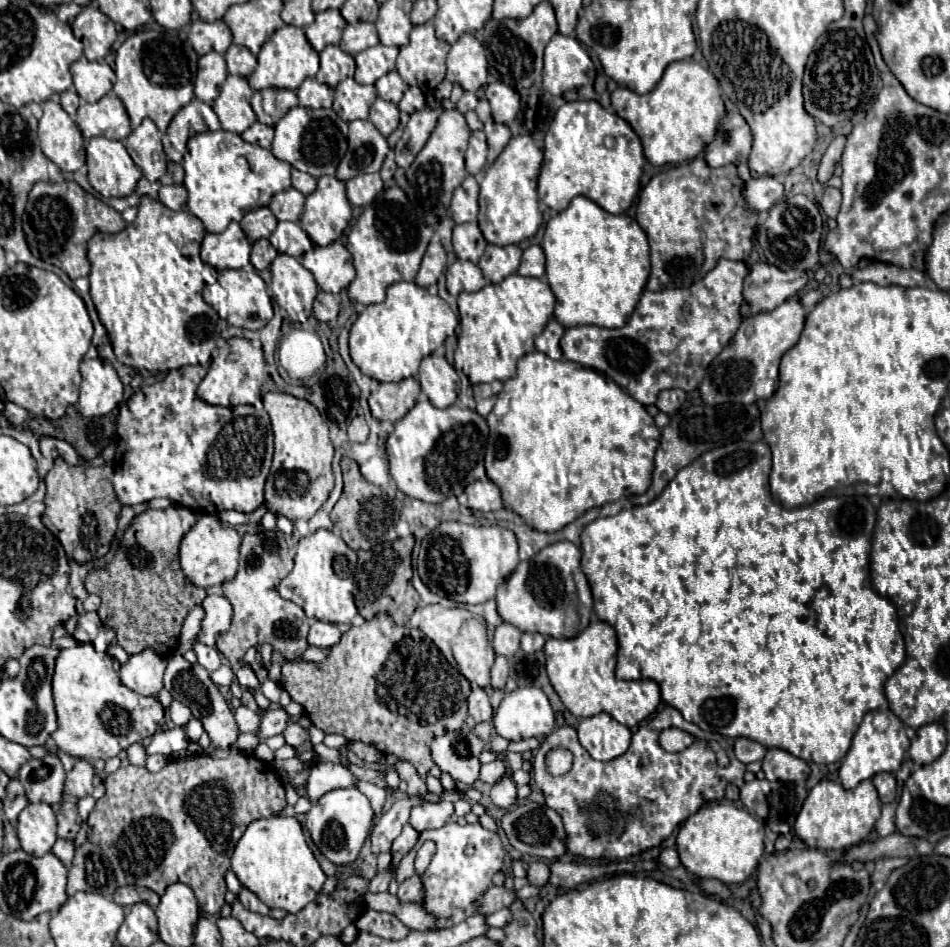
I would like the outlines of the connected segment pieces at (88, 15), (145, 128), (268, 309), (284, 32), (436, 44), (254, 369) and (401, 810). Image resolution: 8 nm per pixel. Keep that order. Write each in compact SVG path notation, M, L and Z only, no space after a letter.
M83 8L75 22L83 22L81 26L81 42L85 46L85 58L101 60L111 50L111 44L117 40L115 24L99 10L99 8Z
M145 118L141 126L137 126L123 144L149 182L157 182L167 172L167 158L161 146L161 132L149 118Z
M223 270L215 284L203 290L205 302L217 310L217 314L231 326L261 330L273 318L273 302L267 294L267 284L255 270Z
M283 26L279 28L273 38L269 38L259 56L257 56L257 68L255 72L249 76L249 86L253 90L261 90L261 88L287 88L287 90L297 90L301 86L301 82L307 76L315 76L319 70L319 54L309 46L307 38L305 38L305 30L297 28L297 26Z
M433 22L413 26L411 40L401 48L397 58L397 72L407 84L417 84L423 94L431 94L445 78L445 58L449 44L439 40Z
M229 338L223 348L219 348L217 356L211 360L209 372L201 380L197 388L197 396L211 406L239 406L239 404L255 404L261 398L261 386L265 382L265 358L263 350L255 348L245 338Z
M411 796L409 800L397 800L391 810L383 812L383 816L379 818L379 822L373 826L371 834L369 834L369 844L371 844L371 852L377 856L381 852L389 852L393 840L401 834L403 824L409 820L409 812L411 806L423 802L423 798L419 796Z

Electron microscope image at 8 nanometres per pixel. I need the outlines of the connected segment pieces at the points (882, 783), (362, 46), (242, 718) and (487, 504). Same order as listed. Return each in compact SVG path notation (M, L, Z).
M881 772L881 774L875 774L873 776L873 784L879 792L879 798L881 802L893 802L895 800L895 788L897 788L897 782L895 782L895 776L889 774L889 772Z
M357 22L357 24L349 24L343 30L343 38L341 38L341 50L345 50L347 54L355 56L371 46L379 44L379 36L375 30L375 24L371 22Z
M239 706L233 714L235 714L235 720L237 720L241 732L257 732L259 720L257 720L257 714L253 710L249 710L247 706Z
M477 480L465 488L469 498L469 510L473 512L493 512L501 510L501 490L491 480Z

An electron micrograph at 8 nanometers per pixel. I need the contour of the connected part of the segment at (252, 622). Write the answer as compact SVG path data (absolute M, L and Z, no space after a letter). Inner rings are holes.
M265 530L255 534L245 534L241 542L241 558L239 558L239 572L233 580L225 582L223 594L233 604L233 622L229 632L217 638L217 650L233 664L237 664L247 648L271 644L275 650L285 654L287 660L301 660L301 654L307 650L307 632L309 632L309 618L305 616L303 608L291 600L283 600L277 592L279 582L291 572L293 558L289 554L287 542L283 532L279 530Z

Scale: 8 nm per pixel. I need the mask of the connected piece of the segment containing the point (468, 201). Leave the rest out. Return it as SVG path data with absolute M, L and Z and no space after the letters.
M467 176L459 188L455 188L453 192L453 200L451 200L451 214L455 224L463 224L463 222L477 222L477 196L479 196L479 184L473 176Z

